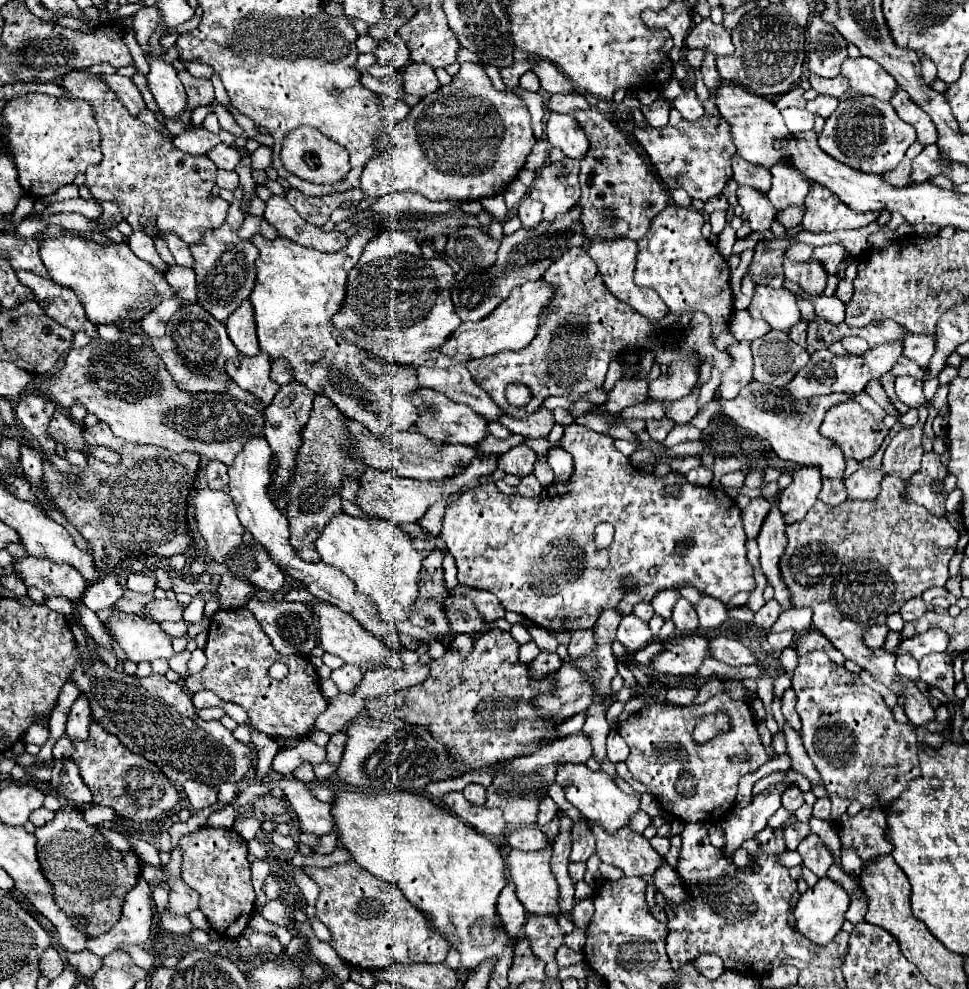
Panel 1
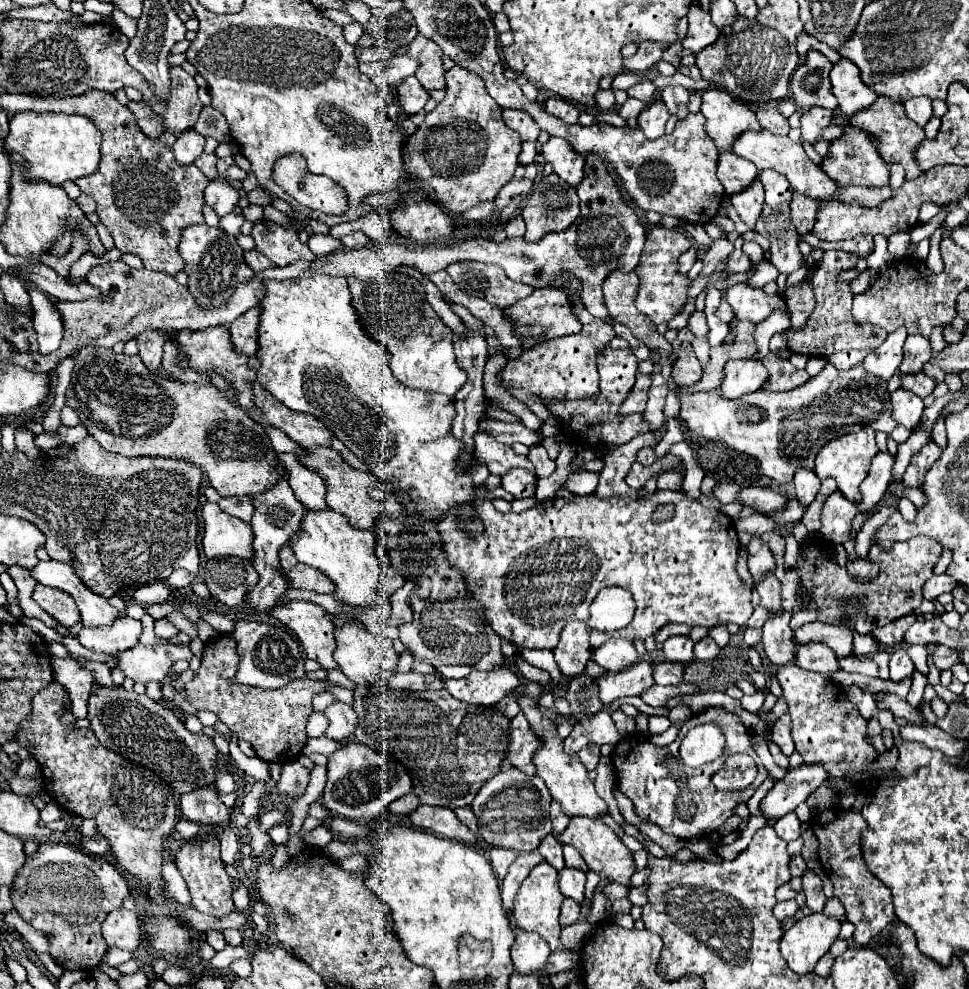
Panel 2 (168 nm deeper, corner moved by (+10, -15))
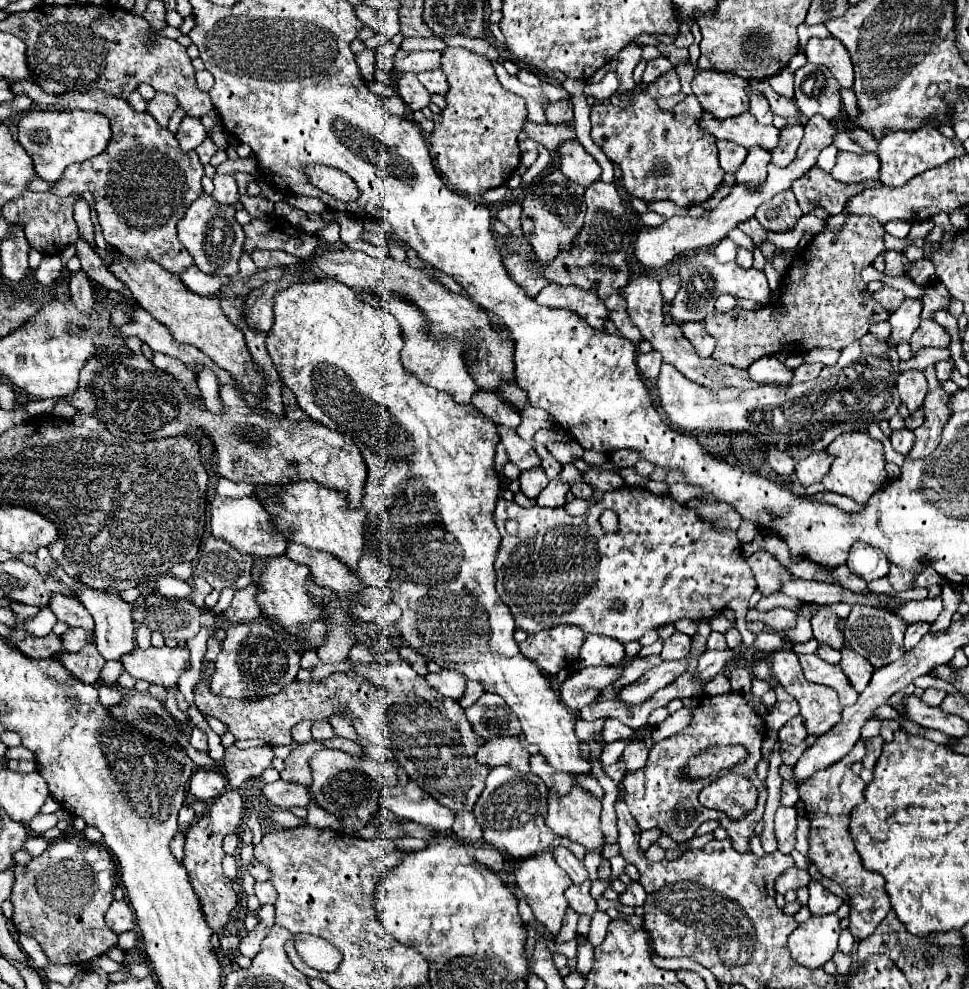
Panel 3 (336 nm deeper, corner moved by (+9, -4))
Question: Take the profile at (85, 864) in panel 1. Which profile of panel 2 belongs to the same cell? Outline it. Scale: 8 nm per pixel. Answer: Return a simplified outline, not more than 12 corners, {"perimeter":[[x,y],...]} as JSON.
{"perimeter":[[52,841],[26,857],[16,911],[50,957],[90,971],[128,895],[112,863]]}

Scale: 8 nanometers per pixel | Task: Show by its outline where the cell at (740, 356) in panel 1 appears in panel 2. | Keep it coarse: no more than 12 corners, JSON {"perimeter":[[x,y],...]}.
{"perimeter":[[732,361],[720,389],[726,399],[760,391],[770,375],[762,361]]}

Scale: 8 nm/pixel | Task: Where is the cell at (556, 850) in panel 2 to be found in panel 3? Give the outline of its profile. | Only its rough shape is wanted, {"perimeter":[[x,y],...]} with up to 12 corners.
{"perimeter":[[565,846],[551,854],[573,882],[589,878],[583,866]]}

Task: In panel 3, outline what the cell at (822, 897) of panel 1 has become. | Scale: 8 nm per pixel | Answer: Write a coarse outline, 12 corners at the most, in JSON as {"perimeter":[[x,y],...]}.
{"perimeter":[[811,916],[791,932],[791,958],[805,968],[831,960],[839,916]]}

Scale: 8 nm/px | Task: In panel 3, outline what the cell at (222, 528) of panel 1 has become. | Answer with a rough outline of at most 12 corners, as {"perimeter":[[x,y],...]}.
{"perimeter":[[215,496],[211,534],[243,554],[281,556],[287,538],[253,496]]}

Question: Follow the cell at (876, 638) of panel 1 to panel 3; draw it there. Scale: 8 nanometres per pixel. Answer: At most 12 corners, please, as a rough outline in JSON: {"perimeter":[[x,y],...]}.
{"perimeter":[[773,608],[759,614],[747,612],[747,620],[763,620],[775,632],[795,628],[797,612]]}

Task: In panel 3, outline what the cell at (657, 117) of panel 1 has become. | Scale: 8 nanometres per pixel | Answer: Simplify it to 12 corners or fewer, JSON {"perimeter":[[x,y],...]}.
{"perimeter":[[675,70],[647,86],[649,96],[673,96],[679,90]]}

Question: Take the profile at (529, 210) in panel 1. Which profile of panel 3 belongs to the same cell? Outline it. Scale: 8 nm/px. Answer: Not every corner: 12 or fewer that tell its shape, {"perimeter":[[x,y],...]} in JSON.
{"perimeter":[[521,204],[501,208],[497,218],[511,232],[521,228]]}

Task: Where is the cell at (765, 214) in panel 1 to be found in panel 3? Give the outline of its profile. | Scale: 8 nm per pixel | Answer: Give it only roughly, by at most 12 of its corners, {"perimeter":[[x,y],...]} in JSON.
{"perimeter":[[749,148],[737,184],[757,188],[767,178],[771,152]]}

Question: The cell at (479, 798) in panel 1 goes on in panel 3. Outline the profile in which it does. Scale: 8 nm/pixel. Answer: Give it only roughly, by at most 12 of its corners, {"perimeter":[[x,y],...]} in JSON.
{"perimeter":[[459,812],[453,832],[459,838],[479,840],[481,828],[473,812]]}

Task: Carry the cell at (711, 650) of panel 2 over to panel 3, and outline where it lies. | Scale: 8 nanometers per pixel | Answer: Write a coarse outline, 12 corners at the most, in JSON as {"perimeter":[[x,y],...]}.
{"perimeter":[[711,632],[707,650],[725,650],[727,642],[721,632]]}

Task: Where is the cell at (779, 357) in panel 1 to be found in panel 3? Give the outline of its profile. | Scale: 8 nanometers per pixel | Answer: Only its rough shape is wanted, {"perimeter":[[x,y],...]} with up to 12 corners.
{"perimeter":[[801,364],[793,370],[793,382],[819,376],[823,364]]}

